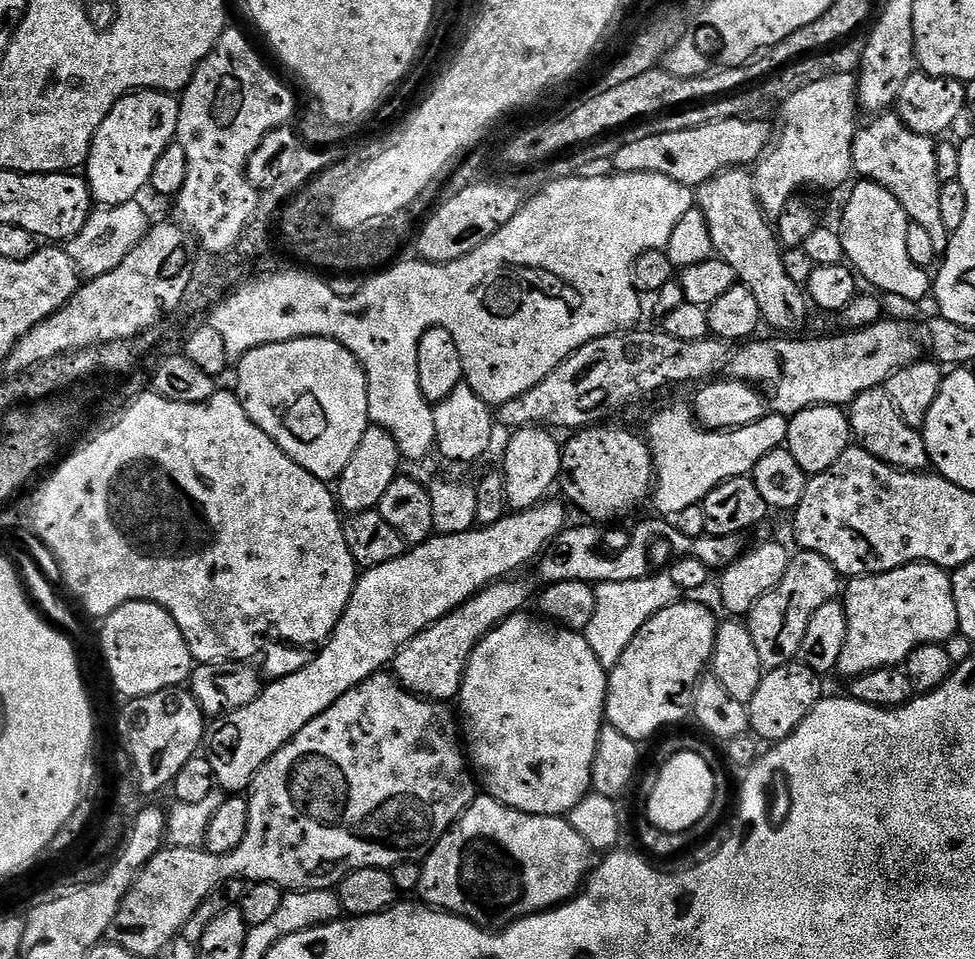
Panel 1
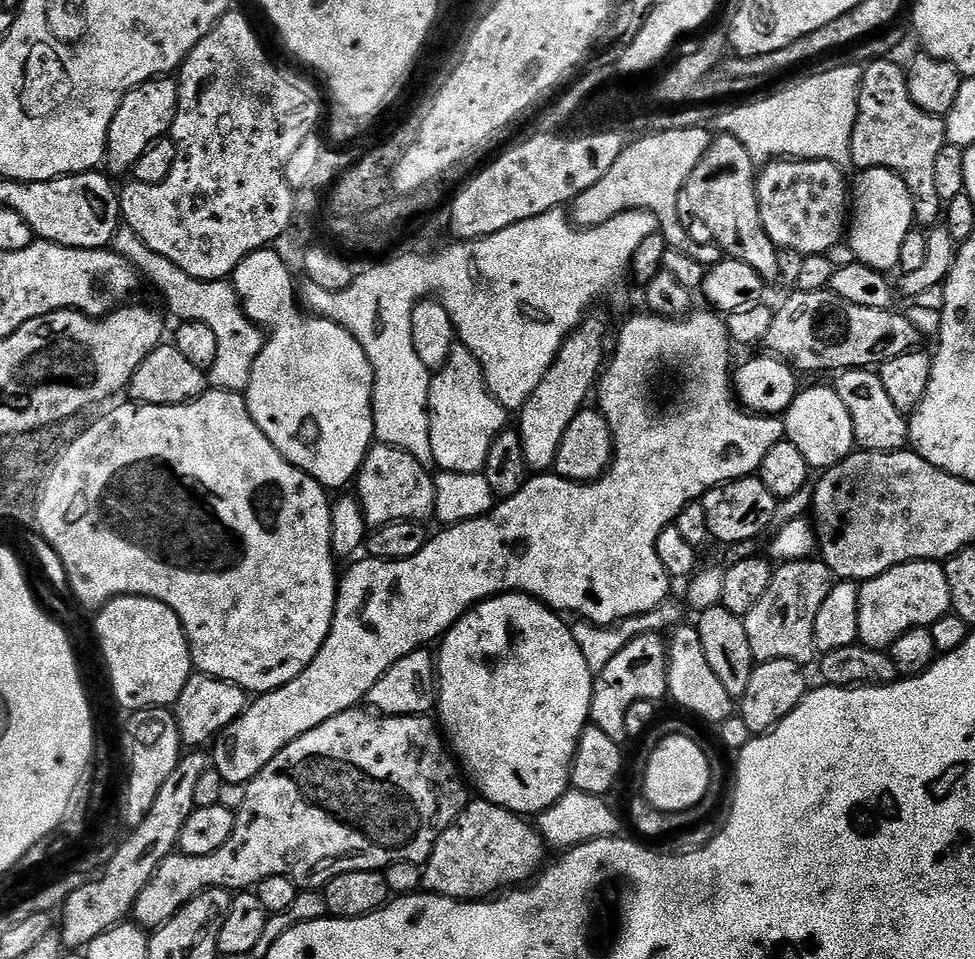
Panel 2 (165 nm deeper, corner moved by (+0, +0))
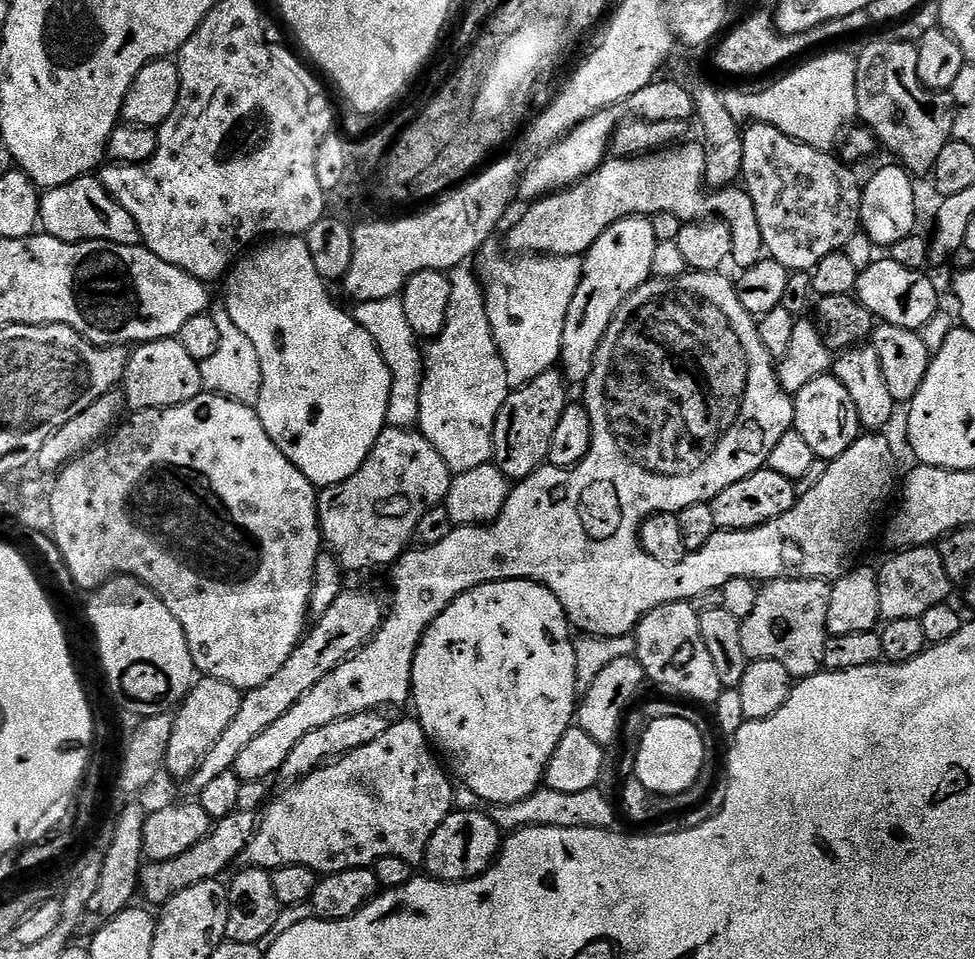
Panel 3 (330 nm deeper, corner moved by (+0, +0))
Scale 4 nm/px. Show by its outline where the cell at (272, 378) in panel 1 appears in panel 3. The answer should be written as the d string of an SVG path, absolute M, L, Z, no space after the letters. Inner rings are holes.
M303 235L278 236L253 247L227 273L227 280L228 301L226 301L226 307L230 318L234 322L234 326L238 326L238 330L242 330L242 334L246 334L246 338L250 338L250 342L254 342L254 350L258 350L258 362L262 366L262 390L260 391L260 401L254 407L260 413L260 421L266 430L266 434L270 434L270 438L276 443L278 450L282 454L286 454L288 461L312 484L321 489L326 489L332 484L341 484L342 481L350 478L360 469L362 462L366 462L370 450L376 445L378 438L384 433L388 424L392 372L382 358L374 338L370 338L370 334L366 334L366 330L356 321L356 317L351 311L343 312L332 301L332 296L328 293L329 285L320 277L318 270L314 270L314 258L310 258L310 246Z

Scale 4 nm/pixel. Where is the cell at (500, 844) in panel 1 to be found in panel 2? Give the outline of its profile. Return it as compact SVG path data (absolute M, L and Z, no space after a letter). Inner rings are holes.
M476 798L438 838L422 868L422 888L425 893L449 896L452 900L475 902L492 898L531 881L545 863L544 852L543 838L525 817Z

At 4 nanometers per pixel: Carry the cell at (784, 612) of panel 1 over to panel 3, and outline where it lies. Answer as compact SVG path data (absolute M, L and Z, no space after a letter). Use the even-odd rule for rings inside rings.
M790 578L789 580L769 580L760 588L758 602L750 618L742 621L742 650L746 650L749 661L773 660L782 662L794 678L814 676L824 668L824 655L828 641L826 609L830 607L830 584L828 580L807 580Z

